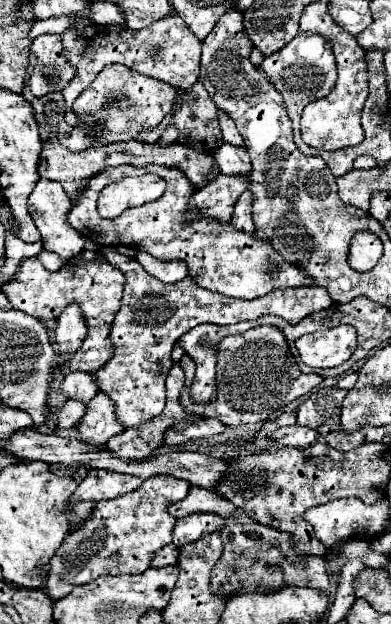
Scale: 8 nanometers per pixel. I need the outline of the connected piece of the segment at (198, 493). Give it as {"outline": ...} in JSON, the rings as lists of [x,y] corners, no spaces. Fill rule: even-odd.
{"outline":[[[191,486],[187,496],[179,502],[173,502],[169,506],[169,510],[171,510],[171,516],[183,518],[183,516],[195,514],[195,512],[213,512],[213,514],[219,514],[219,516],[231,516],[231,514],[235,514],[237,508],[235,508],[235,504],[225,502],[213,490]]]}

